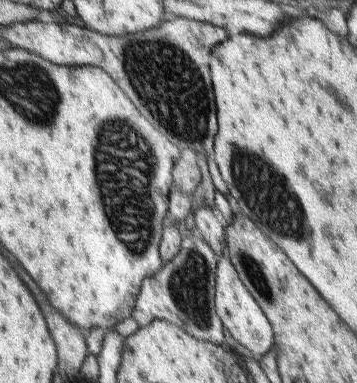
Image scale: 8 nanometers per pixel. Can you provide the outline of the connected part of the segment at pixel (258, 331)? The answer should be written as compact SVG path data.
M225 253L218 257L219 262L216 266L216 312L220 316L224 327L229 330L229 335L243 345L256 358L265 355L273 345L273 332L269 321L263 313L261 308L251 294L243 287L240 276L236 274L232 263L226 258Z

